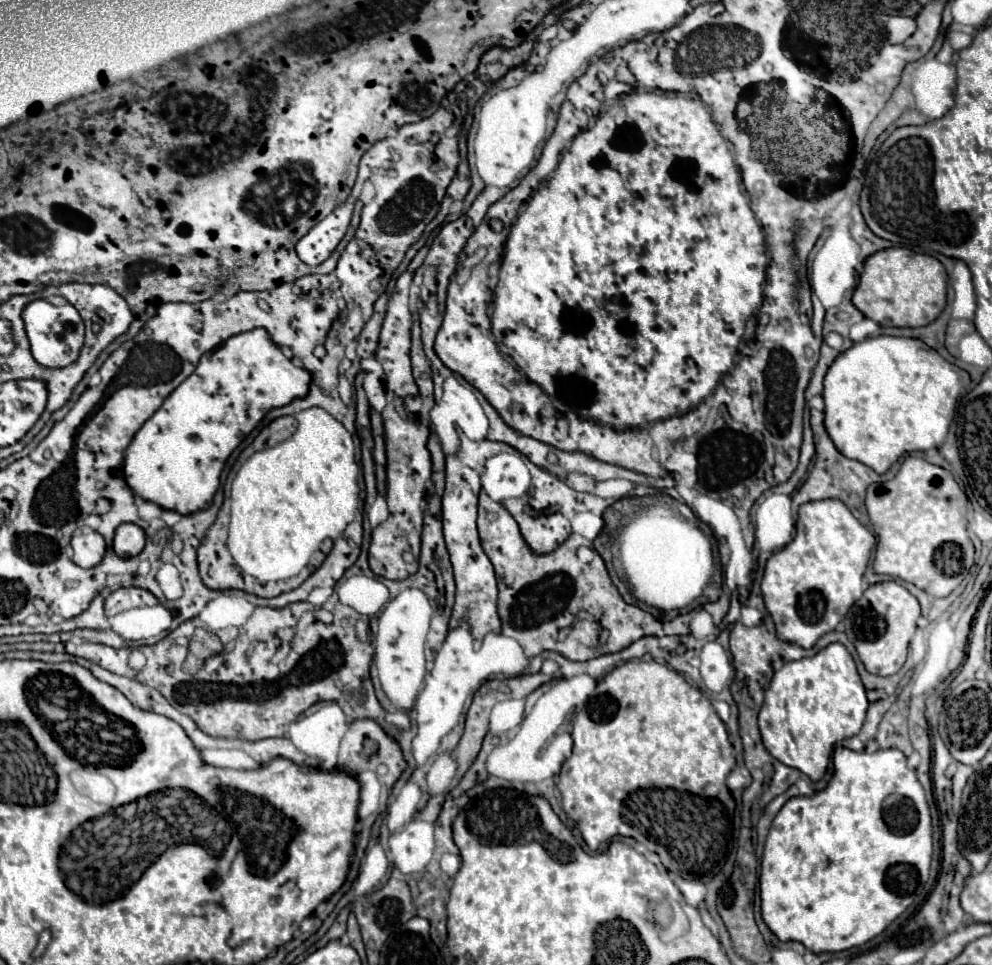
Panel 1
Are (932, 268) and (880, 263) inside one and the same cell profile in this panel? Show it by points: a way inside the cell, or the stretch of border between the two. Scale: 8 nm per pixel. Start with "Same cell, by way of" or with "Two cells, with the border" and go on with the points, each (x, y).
Same cell, by way of (916, 278)

